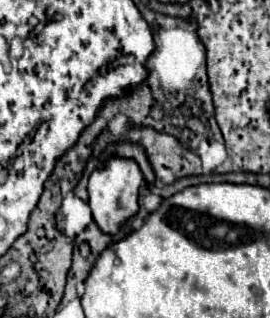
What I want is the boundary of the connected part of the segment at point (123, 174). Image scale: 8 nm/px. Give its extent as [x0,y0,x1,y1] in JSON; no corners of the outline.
[89,157,143,233]

